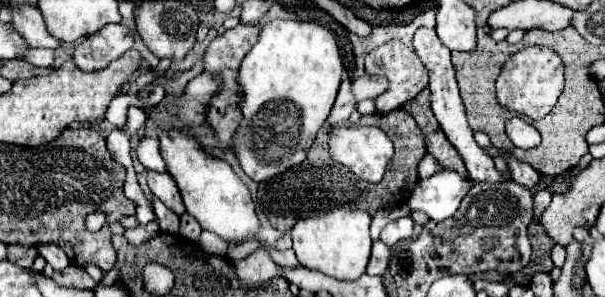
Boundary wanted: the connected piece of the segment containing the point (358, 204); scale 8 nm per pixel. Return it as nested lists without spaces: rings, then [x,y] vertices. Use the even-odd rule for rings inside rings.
[[[404,109],[392,111],[388,115],[380,115],[378,121],[380,121],[378,127],[388,133],[388,137],[394,141],[394,149],[396,149],[392,161],[388,163],[384,179],[380,183],[376,183],[376,185],[362,183],[362,181],[358,183],[354,173],[350,173],[340,163],[336,163],[328,153],[328,131],[323,126],[308,151],[308,157],[300,165],[288,169],[286,173],[282,173],[278,177],[272,177],[270,181],[266,181],[258,187],[258,201],[260,201],[266,217],[278,231],[288,233],[296,225],[298,219],[322,215],[336,207],[362,209],[374,217],[376,211],[386,209],[386,207],[400,207],[408,199],[408,195],[419,180],[418,163],[426,155],[424,137],[422,137],[416,121],[412,119],[412,115],[406,113]]]

